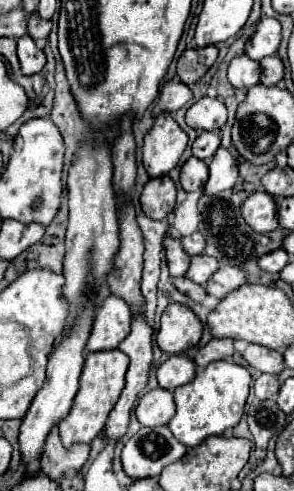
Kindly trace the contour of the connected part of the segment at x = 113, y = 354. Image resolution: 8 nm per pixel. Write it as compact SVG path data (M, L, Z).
M118 348L104 350L104 352L88 352L74 404L68 416L64 416L64 420L58 424L64 446L70 446L74 442L90 444L98 436L98 432L104 428L108 414L116 406L116 400L124 388L126 370L128 370L128 356L124 356L124 352L120 352Z

